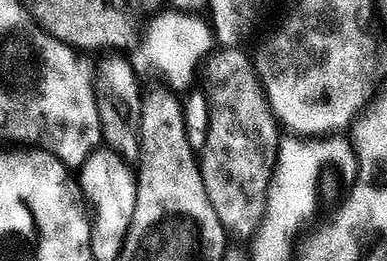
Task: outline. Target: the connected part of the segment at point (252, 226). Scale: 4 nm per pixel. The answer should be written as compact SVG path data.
M222 47L214 51L203 65L203 80L205 76L205 88L209 91L209 133L205 136L205 149L200 149L199 163L203 186L207 186L207 198L211 198L211 206L215 206L215 214L219 214L219 222L225 227L226 233L233 235L234 232L237 236L253 238L265 220L269 187L273 173L279 168L279 153L283 143L282 129L269 105L265 87L257 76L254 57L241 51L240 47Z

